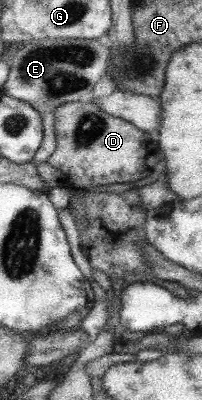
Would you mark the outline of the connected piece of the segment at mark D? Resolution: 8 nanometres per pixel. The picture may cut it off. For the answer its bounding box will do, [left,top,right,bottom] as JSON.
[46,101,159,190]

